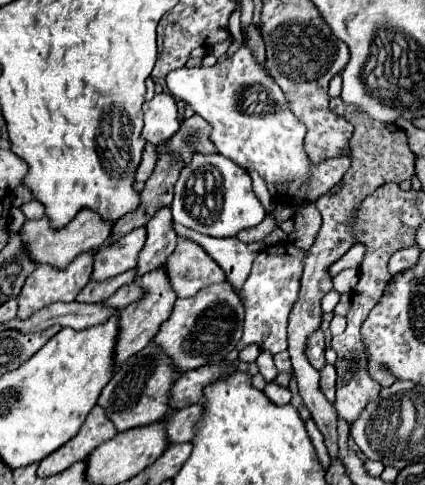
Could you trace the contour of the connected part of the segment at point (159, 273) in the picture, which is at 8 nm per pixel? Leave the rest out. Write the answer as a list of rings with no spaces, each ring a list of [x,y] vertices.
[[[160,266],[148,274],[144,274],[140,278],[144,296],[136,302],[132,302],[130,306],[126,306],[120,312],[120,336],[118,336],[118,346],[116,346],[116,364],[122,364],[126,358],[130,358],[132,354],[140,352],[152,338],[154,334],[160,330],[162,322],[170,316],[170,312],[174,310],[174,302],[176,302],[176,292],[172,290],[166,266]]]

